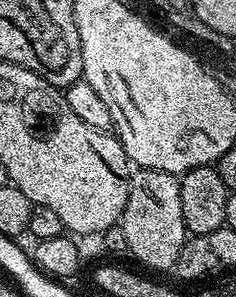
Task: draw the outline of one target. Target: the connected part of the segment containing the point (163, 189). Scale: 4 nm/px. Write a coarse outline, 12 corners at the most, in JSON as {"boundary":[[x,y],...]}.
{"boundary":[[136,168],[119,226],[127,255],[175,269],[180,176]]}

